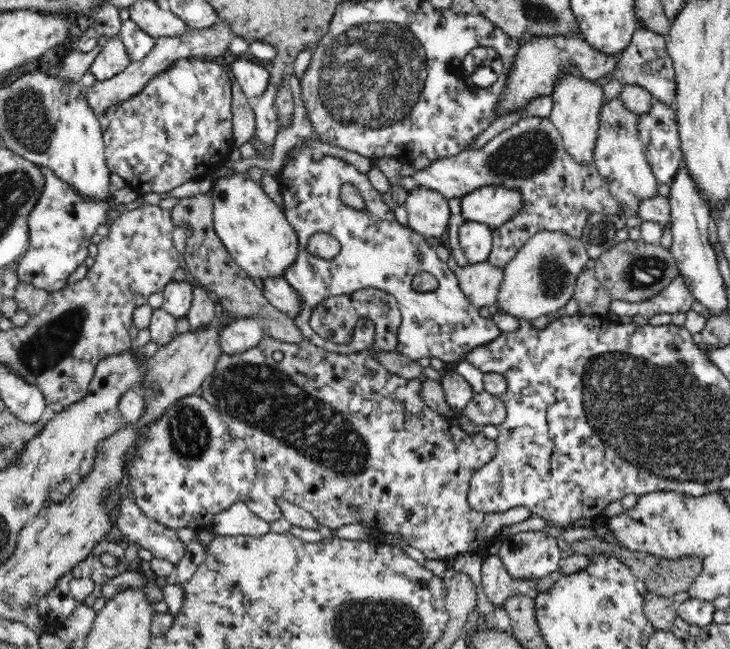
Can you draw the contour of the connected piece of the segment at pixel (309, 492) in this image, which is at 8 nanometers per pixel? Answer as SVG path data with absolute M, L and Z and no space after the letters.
M377 288L360 289L349 295L340 295L340 306L350 306L348 312L356 312L358 316L369 318L374 321L376 332L374 332L374 343L360 353L348 355L330 353L314 345L307 337L302 343L286 343L278 339L264 336L258 346L247 352L228 355L222 354L216 362L215 370L204 380L201 386L200 395L220 414L220 417L228 424L230 432L235 437L244 439L248 448L254 453L257 463L257 474L254 485L249 491L245 503L248 508L262 517L266 522L276 522L283 517L277 500L282 497L286 501L302 507L309 512L322 526L337 529L346 524L366 522L367 526L378 535L392 533L404 537L406 542L414 548L420 549L428 559L450 560L452 556L464 553L478 553L482 544L490 542L493 536L497 536L502 527L507 527L530 518L530 509L524 506L517 506L499 516L491 516L482 511L474 510L467 501L469 483L472 476L479 468L490 462L496 454L496 441L484 435L475 433L469 435L461 428L456 417L448 418L432 411L430 406L424 403L421 397L422 382L419 380L407 381L396 374L390 373L384 365L378 363L376 355L379 352L397 352L398 350L398 329L401 325L402 313L399 311L397 300L386 291Z

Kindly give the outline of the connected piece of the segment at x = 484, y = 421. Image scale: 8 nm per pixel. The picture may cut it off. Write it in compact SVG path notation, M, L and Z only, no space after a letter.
M478 392L472 395L470 403L463 409L466 415L476 425L502 425L507 411L500 397L488 392Z

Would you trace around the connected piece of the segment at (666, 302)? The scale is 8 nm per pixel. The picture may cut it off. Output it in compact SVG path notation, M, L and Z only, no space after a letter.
M679 274L662 292L644 302L612 300L608 314L615 314L617 317L633 317L637 314L647 320L656 314L686 313L692 308L694 301L690 287L686 285L684 277Z

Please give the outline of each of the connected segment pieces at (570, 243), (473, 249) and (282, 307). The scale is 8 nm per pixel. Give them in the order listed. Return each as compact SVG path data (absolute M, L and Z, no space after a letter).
M538 231L504 266L496 302L500 312L532 321L565 306L573 297L578 275L586 268L589 254L585 243L564 232Z
M463 222L458 229L458 238L468 264L488 260L493 245L493 232L489 226L479 222Z
M282 275L263 278L261 291L272 306L289 317L294 318L302 308L301 294L298 294Z

